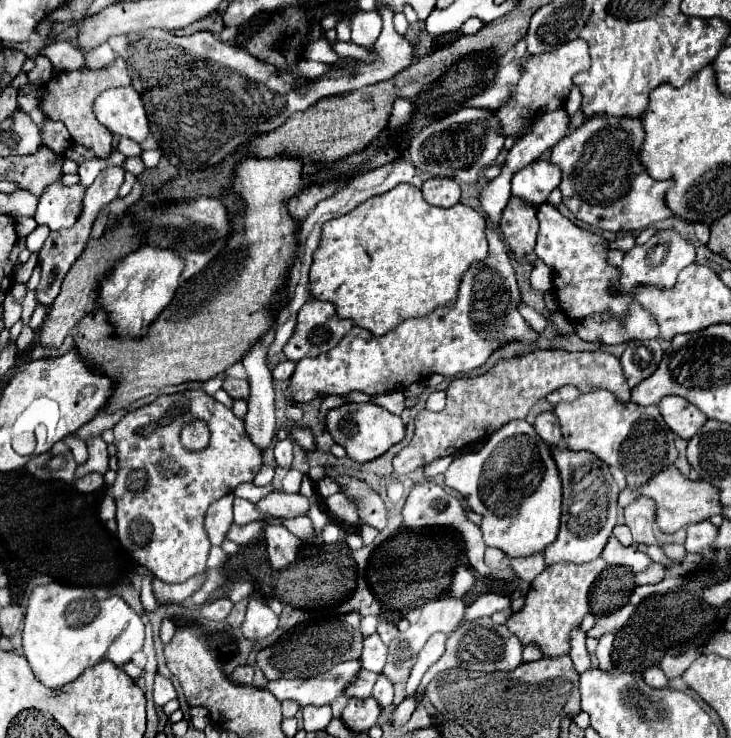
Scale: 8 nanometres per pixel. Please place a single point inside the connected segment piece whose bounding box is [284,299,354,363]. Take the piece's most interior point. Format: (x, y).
(319, 328)

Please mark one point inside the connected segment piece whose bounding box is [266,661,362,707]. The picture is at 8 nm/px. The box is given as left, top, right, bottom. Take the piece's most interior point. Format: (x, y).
(323, 689)

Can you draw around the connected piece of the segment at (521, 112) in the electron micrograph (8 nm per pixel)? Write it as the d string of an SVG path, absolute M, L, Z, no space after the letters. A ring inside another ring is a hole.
M574 39L554 53L544 53L526 59L524 63L524 75L520 83L516 85L512 99L506 103L506 107L500 107L496 111L496 117L500 119L500 133L504 135L514 135L514 133L524 133L524 127L532 123L532 117L554 111L564 107L568 93L572 89L572 79L576 73L586 71L590 67L590 55L588 55L588 45L582 39Z

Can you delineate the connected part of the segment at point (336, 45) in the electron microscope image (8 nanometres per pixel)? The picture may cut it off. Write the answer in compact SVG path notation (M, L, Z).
M334 41L332 43L332 51L338 55L338 57L356 57L356 59L364 59L364 61L372 61L372 51L366 51L362 47L356 47L354 43L352 45L344 45L340 41Z

